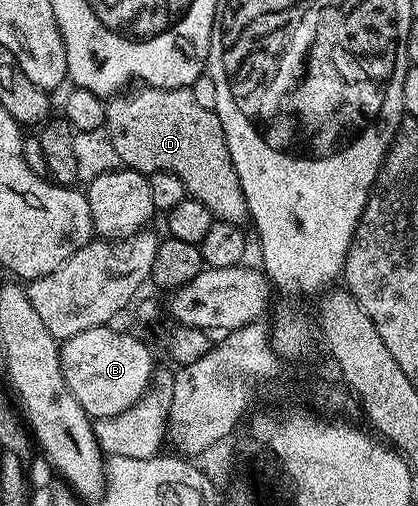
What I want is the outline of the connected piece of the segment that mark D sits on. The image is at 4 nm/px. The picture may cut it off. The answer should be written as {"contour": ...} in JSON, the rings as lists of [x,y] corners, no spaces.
{"contour":[[[141,85],[133,94],[112,96],[107,99],[104,129],[108,131],[114,152],[118,152],[121,163],[129,170],[140,174],[170,172],[182,180],[187,197],[198,200],[210,208],[213,219],[244,226],[249,221],[246,196],[234,172],[234,160],[230,160],[230,148],[226,148],[226,136],[215,110],[200,107],[194,100],[191,89],[158,88]]]}

